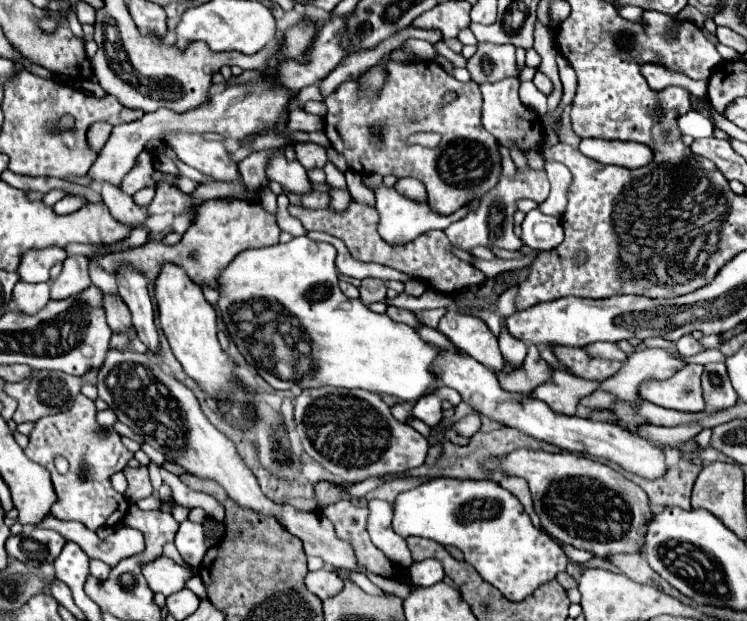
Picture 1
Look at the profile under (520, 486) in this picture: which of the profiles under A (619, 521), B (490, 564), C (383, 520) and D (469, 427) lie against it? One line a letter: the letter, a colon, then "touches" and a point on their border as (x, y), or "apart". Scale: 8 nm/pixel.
A: touches (530, 496)
B: touches (521, 506)
C: apart
D: apart

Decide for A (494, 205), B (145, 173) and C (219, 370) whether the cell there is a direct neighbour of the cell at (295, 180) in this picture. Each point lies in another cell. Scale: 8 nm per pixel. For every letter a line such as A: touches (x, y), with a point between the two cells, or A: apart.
A: apart
B: apart
C: apart

